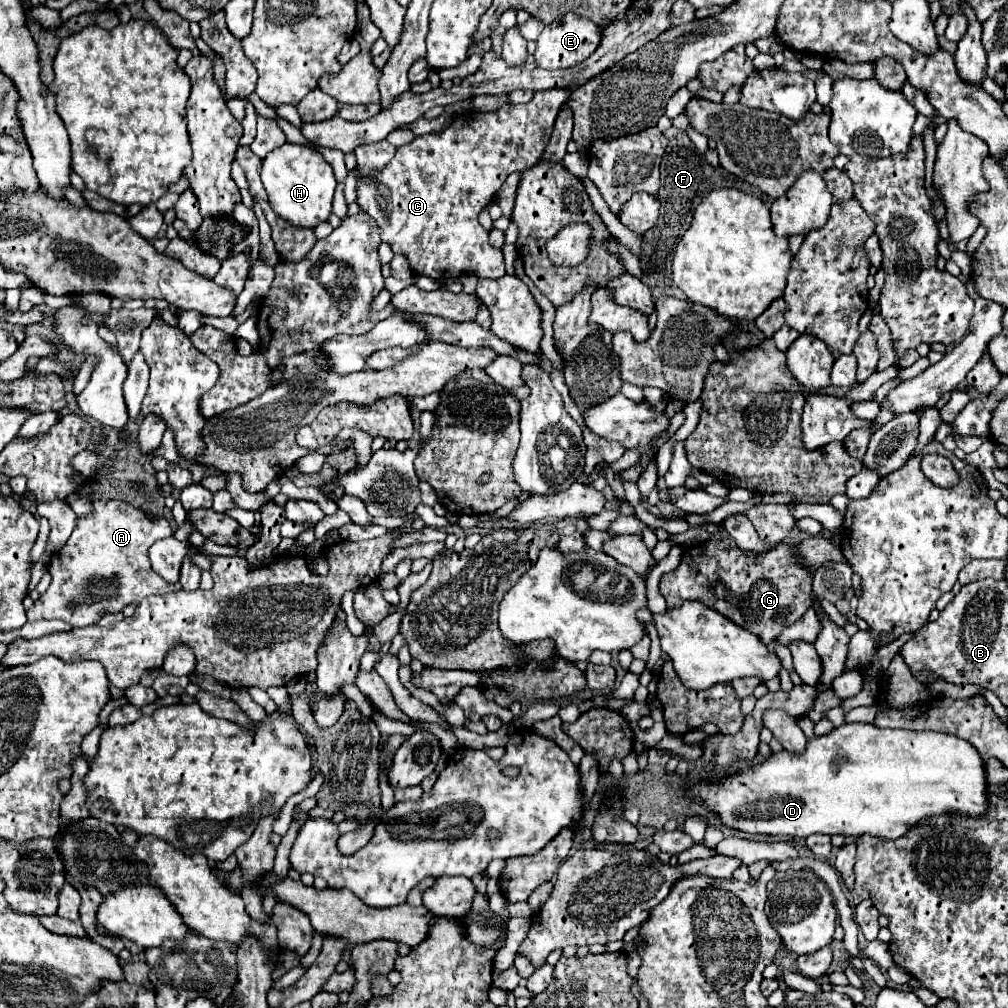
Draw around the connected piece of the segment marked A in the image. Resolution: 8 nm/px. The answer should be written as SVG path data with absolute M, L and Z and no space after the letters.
M96 498L92 506L94 514L78 518L78 526L68 542L52 556L52 584L28 610L28 622L60 618L76 628L90 626L108 612L120 612L128 604L138 604L144 596L180 590L180 584L168 584L154 574L148 558L148 548L154 542L172 536L172 528L164 516L148 514L122 500Z

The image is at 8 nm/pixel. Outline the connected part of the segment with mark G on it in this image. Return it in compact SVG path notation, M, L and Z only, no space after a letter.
M814 536L802 540L800 546L806 562L810 562L810 572L794 562L794 550L790 550L790 544L786 542L778 544L774 550L766 550L766 554L746 554L744 550L738 550L732 538L698 542L684 550L682 562L674 572L660 578L660 592L670 610L684 600L698 600L720 610L738 626L758 634L764 644L770 644L812 606L814 570L818 570L822 562L846 562L840 546L832 540Z

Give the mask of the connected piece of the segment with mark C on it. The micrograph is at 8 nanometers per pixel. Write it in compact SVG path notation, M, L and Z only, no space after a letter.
M542 90L534 94L532 102L506 104L496 112L466 112L456 116L444 130L416 136L412 144L396 150L390 164L380 170L372 182L358 182L358 206L380 226L382 242L390 244L394 254L404 254L416 274L430 276L438 282L458 278L472 272L478 278L504 276L502 250L490 246L488 232L480 226L480 210L494 198L504 180L518 170L530 168L538 162L548 146L554 120L572 90Z

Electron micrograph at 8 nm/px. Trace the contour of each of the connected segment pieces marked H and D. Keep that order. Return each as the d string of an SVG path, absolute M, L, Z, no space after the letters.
M286 142L284 146L272 150L262 160L262 182L274 212L294 226L314 228L324 222L332 212L336 178L332 166L316 150L292 142Z
M842 724L838 728L834 728L830 734L814 738L808 742L806 750L802 754L788 754L786 750L778 752L778 754L770 754L770 758L754 768L742 770L740 774L734 774L726 780L720 782L702 782L698 786L694 786L692 790L688 790L688 796L692 798L702 798L716 814L722 816L726 826L750 832L750 834L768 834L768 836L790 836L790 838L808 838L810 834L842 834L842 836L862 836L862 834L870 834L870 836L878 836L882 840L894 840L900 838L902 834L906 834L906 830L914 828L918 822L938 816L938 814L966 814L970 818L978 818L978 816L986 816L990 810L990 802L988 802L988 782L986 782L986 768L984 762L978 754L978 750L974 750L974 746L970 746L970 742L958 738L958 736L950 736L950 734L942 734L942 732L910 732L910 730L894 730L894 728L878 728L874 724Z

